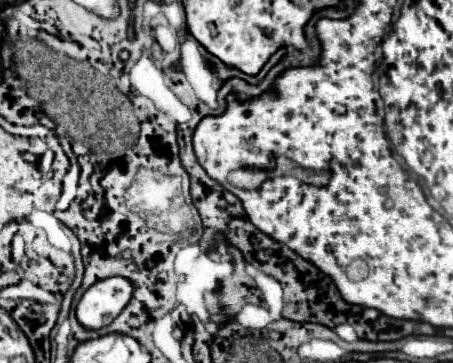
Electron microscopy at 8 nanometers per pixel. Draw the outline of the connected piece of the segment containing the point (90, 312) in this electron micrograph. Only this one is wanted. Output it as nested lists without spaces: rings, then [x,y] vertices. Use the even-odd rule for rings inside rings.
[[[124,276],[94,282],[76,306],[76,318],[84,328],[98,330],[108,326],[130,302],[134,284]]]

